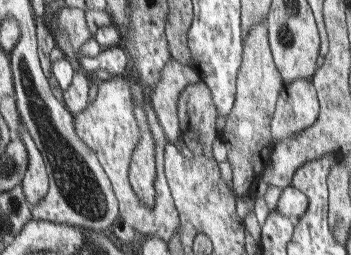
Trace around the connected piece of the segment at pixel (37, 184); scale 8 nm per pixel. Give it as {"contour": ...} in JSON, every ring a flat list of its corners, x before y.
{"contour":[[24,122,20,131,20,139,25,143,28,152,27,170,25,170,23,184,23,193,25,199,29,201,29,206,37,205,49,188,49,180,45,160,37,145,33,142,28,133]]}

